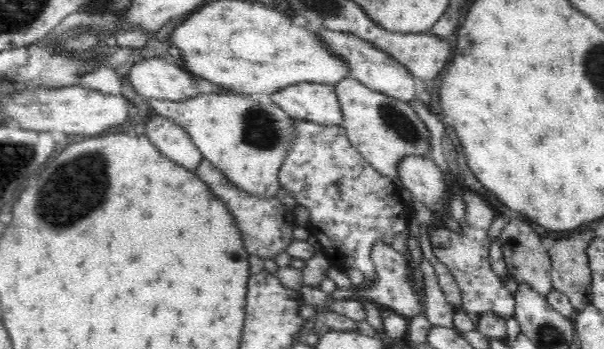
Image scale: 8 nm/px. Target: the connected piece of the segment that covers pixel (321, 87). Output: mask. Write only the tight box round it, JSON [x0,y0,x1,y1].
[270,82,341,126]

